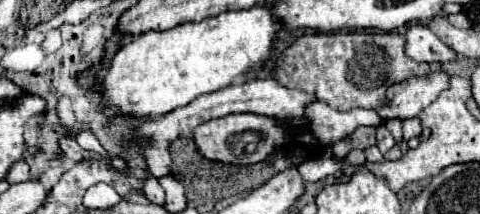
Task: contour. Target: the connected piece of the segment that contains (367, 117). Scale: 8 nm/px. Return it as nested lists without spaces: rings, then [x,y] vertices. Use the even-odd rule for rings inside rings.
[[[316,102],[308,108],[308,118],[312,120],[310,130],[324,146],[332,146],[346,136],[350,136],[358,126],[378,126],[382,120],[374,110],[354,108],[354,110],[334,110],[326,102]]]

